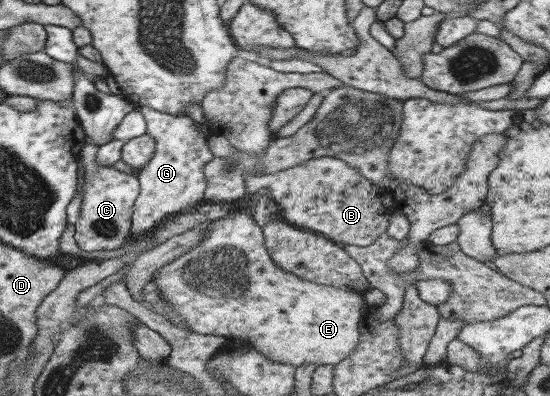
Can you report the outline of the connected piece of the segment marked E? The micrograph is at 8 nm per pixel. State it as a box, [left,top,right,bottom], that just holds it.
[149,200,363,368]

